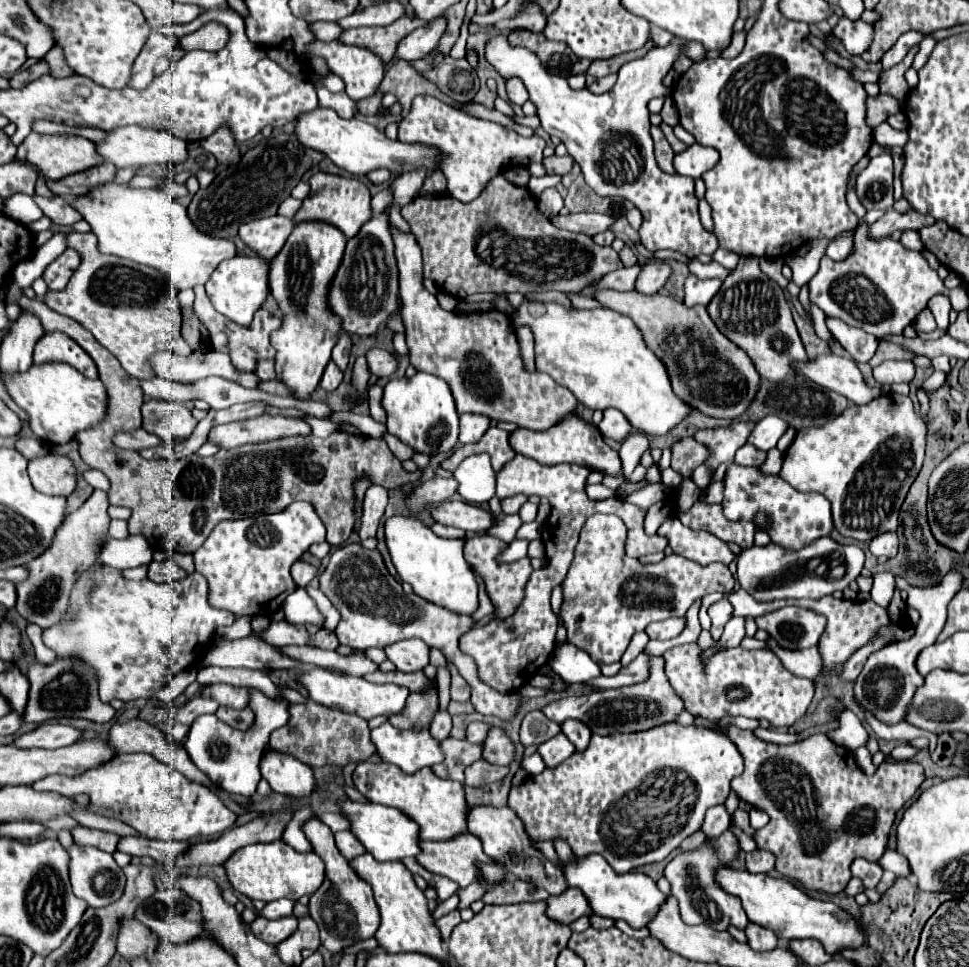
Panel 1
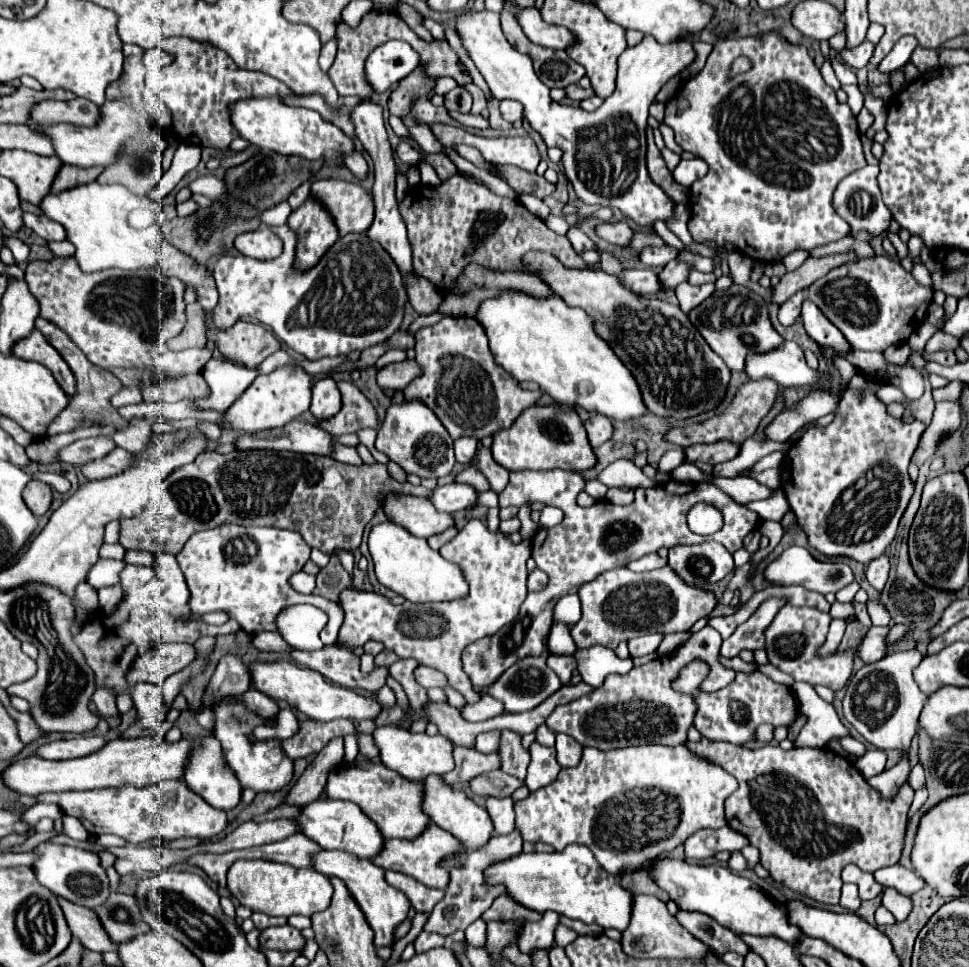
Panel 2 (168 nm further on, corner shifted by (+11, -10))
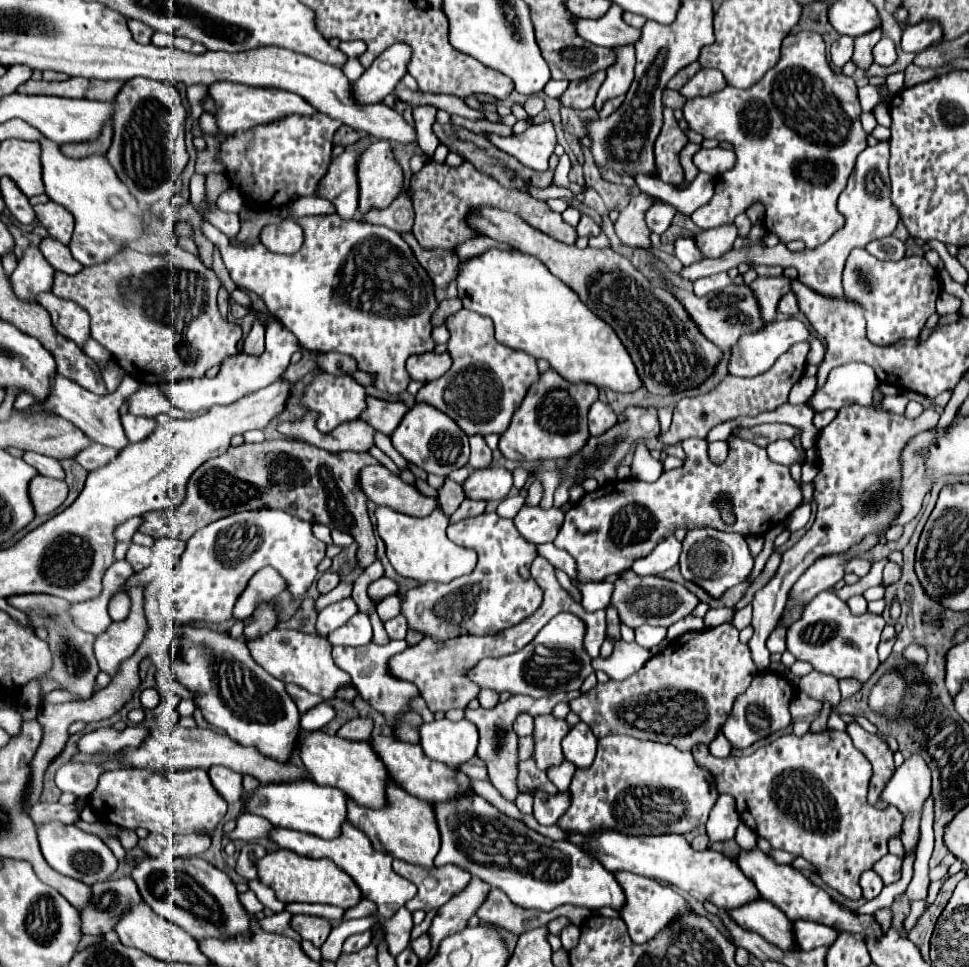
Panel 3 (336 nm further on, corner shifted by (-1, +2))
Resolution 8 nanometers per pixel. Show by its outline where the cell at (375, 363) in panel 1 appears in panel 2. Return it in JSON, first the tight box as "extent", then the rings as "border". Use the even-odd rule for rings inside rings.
{"extent":[376,359,420,391],"border":[[[406,359],[402,363],[390,363],[382,367],[376,373],[376,383],[384,391],[394,391],[394,389],[404,389],[418,375],[420,367],[412,359]]]}

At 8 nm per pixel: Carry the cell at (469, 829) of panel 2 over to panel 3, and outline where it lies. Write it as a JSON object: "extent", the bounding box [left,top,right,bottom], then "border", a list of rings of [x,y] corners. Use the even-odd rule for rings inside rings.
{"extent":[370,735,470,803],"border":[[[386,735],[372,737],[370,745],[376,751],[376,755],[382,759],[390,781],[394,785],[400,785],[400,789],[408,791],[410,795],[414,795],[422,801],[428,801],[428,803],[448,801],[448,797],[452,797],[452,793],[456,793],[456,789],[458,791],[460,791],[460,787],[470,789],[470,779],[464,773],[460,773],[460,771],[456,771],[456,769],[452,769],[440,761],[430,761],[424,755],[420,745],[410,745],[410,743],[396,739],[396,737],[386,737]]]}

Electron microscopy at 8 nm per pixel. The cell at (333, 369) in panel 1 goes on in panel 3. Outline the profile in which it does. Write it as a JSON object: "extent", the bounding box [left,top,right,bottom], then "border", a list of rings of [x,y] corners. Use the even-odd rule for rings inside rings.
{"extent":[300,373,366,433],"border":[[[320,373],[312,379],[312,383],[304,389],[302,399],[300,399],[302,407],[306,411],[314,411],[316,417],[316,427],[322,433],[330,433],[332,429],[336,429],[338,425],[346,423],[346,421],[354,421],[360,417],[360,413],[366,409],[366,389],[362,385],[358,385],[352,377],[348,375],[330,375],[330,373]]]}

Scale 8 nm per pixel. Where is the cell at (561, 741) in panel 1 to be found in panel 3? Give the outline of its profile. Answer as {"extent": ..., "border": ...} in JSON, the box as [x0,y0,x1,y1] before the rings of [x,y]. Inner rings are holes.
{"extent":[548,761,576,791],"border":[[[564,761],[556,769],[548,769],[548,779],[558,787],[558,791],[568,791],[574,771],[576,771],[576,767],[570,761]]]}

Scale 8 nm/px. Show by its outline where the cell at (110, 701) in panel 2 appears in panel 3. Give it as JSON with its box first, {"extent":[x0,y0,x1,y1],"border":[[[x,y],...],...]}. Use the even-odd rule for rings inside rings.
{"extent":[94,585,148,675],"border":[[[134,585],[128,589],[132,607],[130,615],[126,621],[112,623],[104,633],[100,633],[94,641],[94,655],[102,671],[108,675],[114,675],[118,671],[118,665],[132,657],[138,645],[142,643],[148,623],[144,617],[144,607],[142,607],[142,587]]]}

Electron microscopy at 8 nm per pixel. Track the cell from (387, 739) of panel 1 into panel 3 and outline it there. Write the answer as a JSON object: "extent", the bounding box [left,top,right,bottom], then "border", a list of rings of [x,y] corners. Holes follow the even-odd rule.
{"extent":[420,719,478,765],"border":[[[434,719],[420,727],[422,749],[424,753],[446,765],[462,765],[476,755],[478,747],[478,729],[470,721],[450,721]]]}

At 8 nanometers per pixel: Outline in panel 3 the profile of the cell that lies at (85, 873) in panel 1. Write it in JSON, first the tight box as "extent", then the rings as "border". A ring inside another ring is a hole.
{"extent":[38,821,118,885],"border":[[[60,821],[42,823],[42,825],[38,825],[38,841],[40,841],[44,859],[48,861],[48,865],[52,869],[56,869],[58,873],[62,873],[66,877],[78,879],[86,885],[106,881],[118,867],[118,861],[116,861],[114,853],[106,847],[106,843],[100,837],[78,829],[76,825],[64,825]]]}

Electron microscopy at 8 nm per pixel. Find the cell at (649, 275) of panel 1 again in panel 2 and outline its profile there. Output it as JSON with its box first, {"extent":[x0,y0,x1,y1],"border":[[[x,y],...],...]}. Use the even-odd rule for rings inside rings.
{"extent":[658,261,690,289],"border":[[[670,261],[670,263],[658,273],[658,279],[660,279],[662,289],[674,289],[680,281],[686,281],[688,271],[690,271],[690,267],[688,267],[686,263]]]}

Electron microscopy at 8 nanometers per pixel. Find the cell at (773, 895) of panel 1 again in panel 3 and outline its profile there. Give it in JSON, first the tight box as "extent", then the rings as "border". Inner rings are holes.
{"extent":[566,829,758,909],"border":[[[602,829],[598,837],[586,837],[580,833],[568,833],[566,839],[574,845],[582,847],[594,859],[598,859],[608,871],[632,871],[636,875],[644,875],[656,881],[668,881],[698,901],[712,901],[722,909],[736,909],[748,901],[754,901],[758,889],[748,881],[736,861],[714,851],[694,851],[690,843],[682,835],[624,835],[614,829]]]}

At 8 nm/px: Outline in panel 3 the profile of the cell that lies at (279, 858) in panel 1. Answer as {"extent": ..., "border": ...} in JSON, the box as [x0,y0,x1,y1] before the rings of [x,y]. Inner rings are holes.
{"extent":[258,849,362,909],"border":[[[278,849],[258,863],[258,879],[276,891],[276,897],[284,903],[328,903],[342,909],[356,907],[362,901],[360,887],[330,859],[308,859],[292,851]]]}

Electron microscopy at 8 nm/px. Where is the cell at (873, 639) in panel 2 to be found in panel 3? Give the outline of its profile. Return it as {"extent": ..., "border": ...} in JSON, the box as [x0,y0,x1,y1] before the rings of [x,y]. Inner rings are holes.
{"extent":[786,591,886,683],"border":[[[822,591],[804,607],[804,617],[796,621],[792,629],[788,629],[786,645],[796,659],[810,663],[820,673],[832,675],[836,679],[852,677],[864,683],[880,665],[878,643],[884,625],[886,623],[882,615],[870,611],[864,615],[852,615],[846,601],[842,601],[832,591]]]}

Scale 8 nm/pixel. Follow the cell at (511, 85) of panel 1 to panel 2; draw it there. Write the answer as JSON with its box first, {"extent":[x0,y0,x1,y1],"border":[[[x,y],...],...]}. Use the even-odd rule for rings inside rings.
{"extent":[500,99,522,123],"border":[[[502,99],[500,101],[500,113],[506,121],[514,123],[514,121],[522,119],[522,105],[518,101],[512,101],[512,99]]]}

